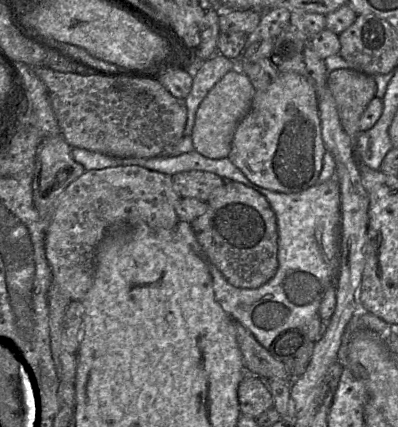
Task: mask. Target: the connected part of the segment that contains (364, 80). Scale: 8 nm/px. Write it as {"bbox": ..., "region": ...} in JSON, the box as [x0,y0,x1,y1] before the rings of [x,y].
{"bbox":[327,68,376,144],"region":[[[346,68],[330,72],[327,85],[335,100],[341,125],[354,144],[361,133],[360,118],[376,97],[376,83],[373,77]]]}

